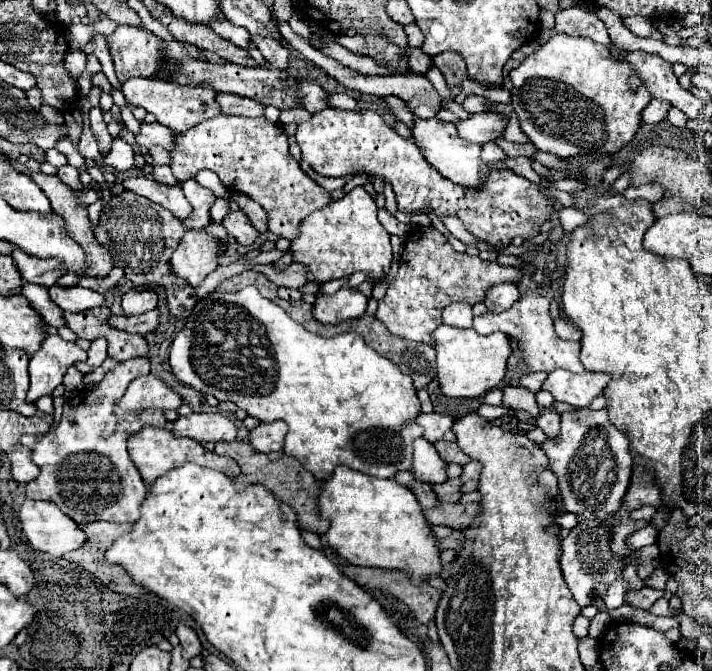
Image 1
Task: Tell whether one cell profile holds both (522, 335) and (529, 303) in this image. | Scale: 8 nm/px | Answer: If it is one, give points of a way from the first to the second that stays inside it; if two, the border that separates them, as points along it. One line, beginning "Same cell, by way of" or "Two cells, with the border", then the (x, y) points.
Same cell, by way of (525, 317)

